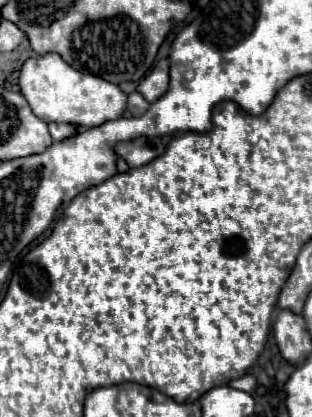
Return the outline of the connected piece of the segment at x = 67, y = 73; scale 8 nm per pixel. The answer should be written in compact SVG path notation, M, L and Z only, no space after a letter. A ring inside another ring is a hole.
M58 53L28 59L20 71L20 91L32 107L34 115L42 121L70 123L82 129L98 127L110 119L120 119L126 113L128 103L126 93L118 85L102 77L72 69Z

